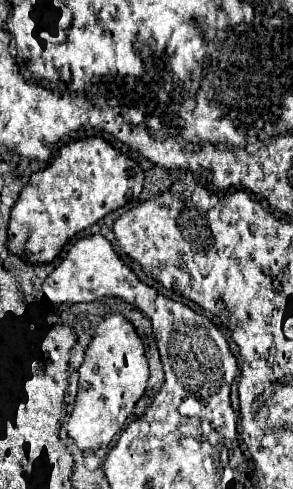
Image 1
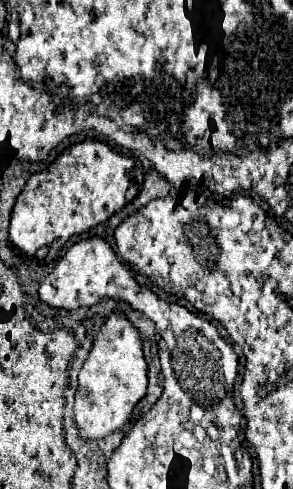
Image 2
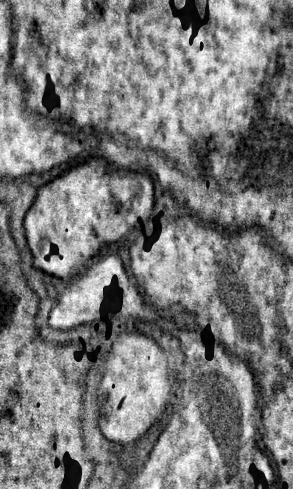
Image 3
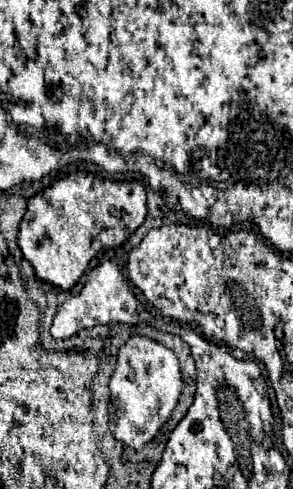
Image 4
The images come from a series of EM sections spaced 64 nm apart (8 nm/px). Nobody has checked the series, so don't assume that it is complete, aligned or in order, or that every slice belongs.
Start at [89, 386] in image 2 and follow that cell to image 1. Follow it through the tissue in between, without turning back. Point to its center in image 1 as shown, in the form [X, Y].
[115, 374]

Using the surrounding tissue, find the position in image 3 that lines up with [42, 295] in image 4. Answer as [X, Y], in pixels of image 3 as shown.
[43, 287]

